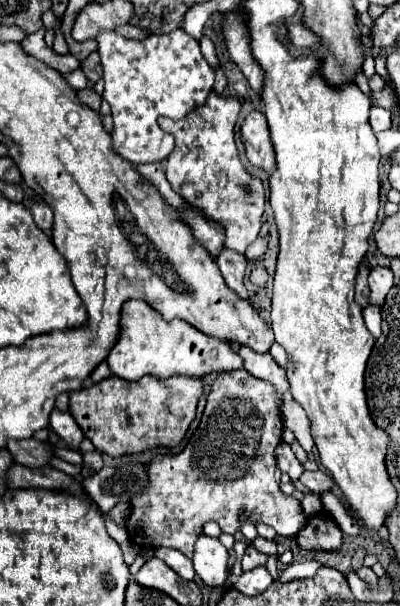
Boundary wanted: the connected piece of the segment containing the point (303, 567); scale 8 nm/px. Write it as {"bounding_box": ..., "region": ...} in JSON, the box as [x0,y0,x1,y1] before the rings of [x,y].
{"bounding_box":[277,560,321,584],"region":[[[309,560],[309,562],[293,562],[289,564],[281,576],[277,578],[277,582],[281,584],[287,584],[287,582],[293,582],[293,580],[305,580],[305,578],[313,578],[315,572],[321,568],[321,562],[317,560]]]}

